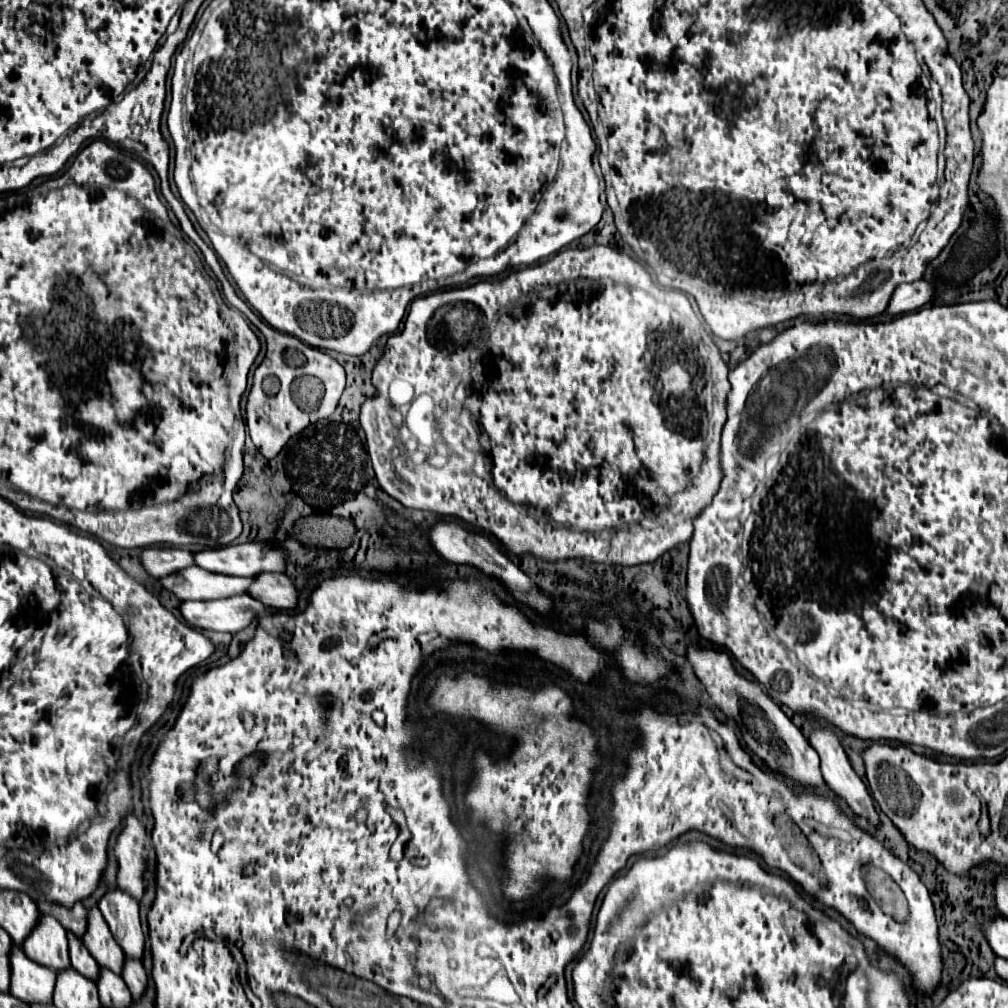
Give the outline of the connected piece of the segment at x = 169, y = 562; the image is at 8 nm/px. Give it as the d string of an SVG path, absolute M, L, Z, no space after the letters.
M149 547L141 553L141 563L149 575L161 579L195 565L193 553L175 547Z

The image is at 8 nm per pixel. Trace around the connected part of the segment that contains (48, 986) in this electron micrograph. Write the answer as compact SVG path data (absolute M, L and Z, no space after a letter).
M13 945L11 953L11 995L27 1005L47 1005L53 1001L53 987L55 987L57 973L35 965L31 959L25 957L23 949Z

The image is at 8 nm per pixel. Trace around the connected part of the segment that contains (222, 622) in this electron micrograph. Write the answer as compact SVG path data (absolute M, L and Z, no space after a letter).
M251 595L215 599L215 601L183 601L181 613L189 625L197 629L239 633L255 617L265 613L265 605Z

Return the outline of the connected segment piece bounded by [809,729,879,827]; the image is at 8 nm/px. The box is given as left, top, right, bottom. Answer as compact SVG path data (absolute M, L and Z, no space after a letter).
M819 729L819 731L813 731L813 733L811 733L811 739L809 739L809 741L811 741L813 749L815 749L815 751L819 753L819 757L821 757L821 773L823 773L827 785L833 789L833 793L835 793L841 801L845 801L845 803L849 805L849 809L851 809L857 817L865 817L873 827L877 827L877 825L879 825L879 815L877 815L877 811L875 811L873 797L869 795L867 785L865 785L865 783L857 777L857 773L853 771L853 767L851 767L847 755L845 755L841 743L837 741L835 733L833 733L831 729Z

